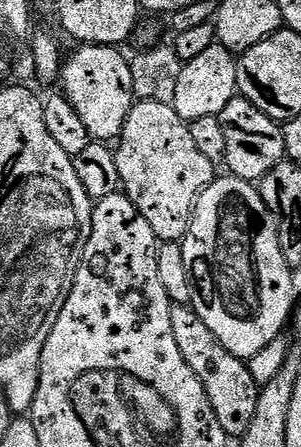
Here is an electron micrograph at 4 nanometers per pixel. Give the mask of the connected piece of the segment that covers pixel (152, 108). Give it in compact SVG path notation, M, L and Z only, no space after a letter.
M137 101L127 115L127 123L123 123L123 131L115 145L117 166L121 176L121 189L126 197L130 197L135 207L151 223L151 231L155 231L158 242L180 243L185 240L189 224L193 218L193 209L197 205L197 197L213 181L215 162L207 159L199 147L195 147L195 139L191 139L189 122L183 120L167 103L154 101Z

